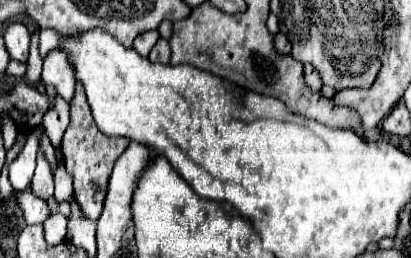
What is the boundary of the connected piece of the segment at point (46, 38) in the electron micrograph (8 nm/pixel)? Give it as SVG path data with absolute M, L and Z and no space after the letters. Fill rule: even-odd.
M43 28L41 30L41 42L39 42L41 56L45 56L53 48L61 48L63 42L65 42L65 36L63 34L59 34L57 30L51 30L51 28Z

